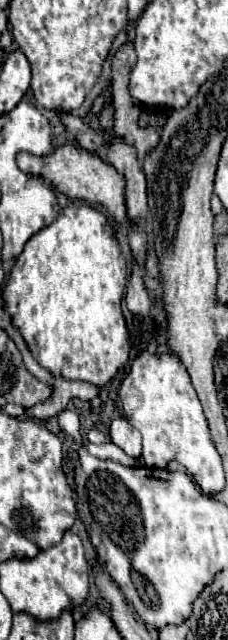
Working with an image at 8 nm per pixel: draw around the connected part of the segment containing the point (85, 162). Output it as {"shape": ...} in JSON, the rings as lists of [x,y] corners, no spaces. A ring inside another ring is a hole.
{"shape":[[[65,142],[63,146],[55,148],[47,156],[35,156],[35,154],[27,154],[27,152],[19,152],[17,154],[17,164],[29,176],[47,178],[47,182],[53,188],[57,188],[59,192],[63,192],[67,198],[99,202],[109,210],[109,214],[117,222],[125,222],[125,202],[123,202],[125,182],[123,182],[123,178],[119,178],[117,170],[111,164],[103,162],[97,154],[87,152],[87,150],[79,148],[77,144]]]}

